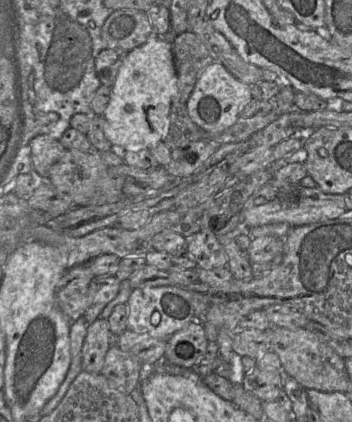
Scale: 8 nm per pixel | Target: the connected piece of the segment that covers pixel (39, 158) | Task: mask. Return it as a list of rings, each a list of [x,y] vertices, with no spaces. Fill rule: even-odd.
[[[37,135],[30,141],[33,169],[42,178],[47,178],[50,167],[64,154],[66,149],[60,141],[48,135]]]

